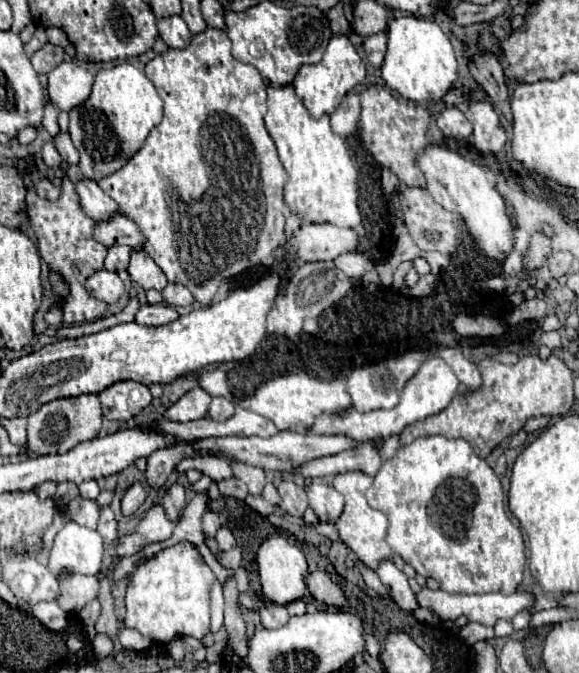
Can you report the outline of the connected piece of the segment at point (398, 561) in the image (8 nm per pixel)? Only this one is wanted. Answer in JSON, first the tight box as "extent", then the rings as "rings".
{"extent":[335,473,405,571],"rings":[[[343,473],[335,477],[335,489],[345,497],[345,509],[341,513],[341,517],[337,519],[335,527],[341,535],[341,539],[353,549],[353,553],[369,567],[375,571],[375,567],[379,567],[379,559],[391,559],[391,563],[395,563],[399,569],[405,567],[405,561],[401,557],[397,557],[389,543],[387,543],[387,517],[381,511],[375,511],[369,507],[367,499],[365,499],[365,491],[371,487],[373,479],[365,473]]]}

